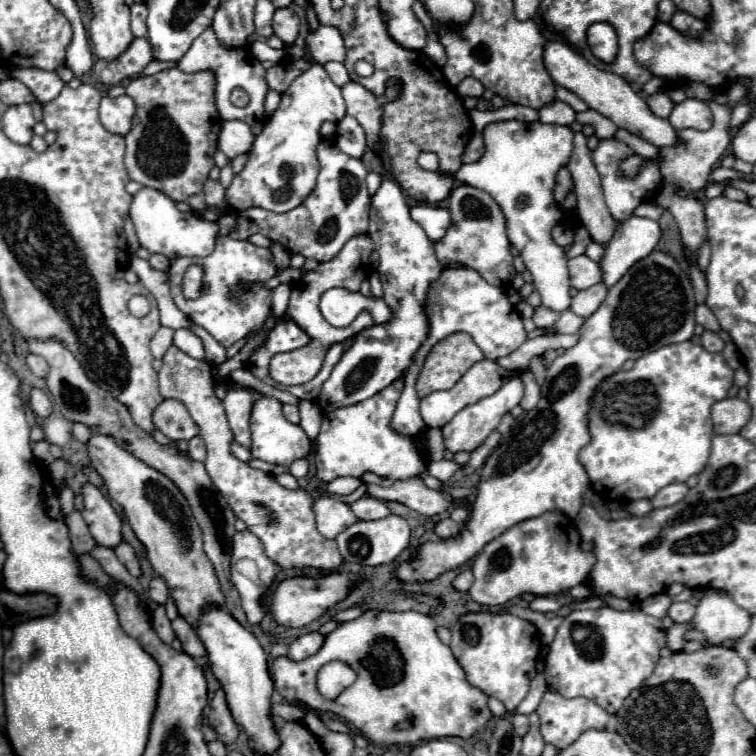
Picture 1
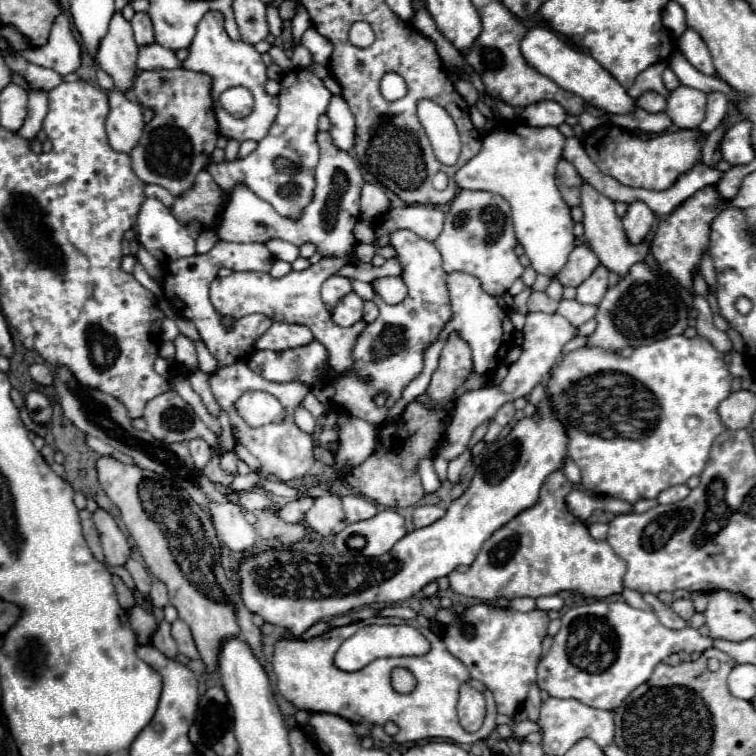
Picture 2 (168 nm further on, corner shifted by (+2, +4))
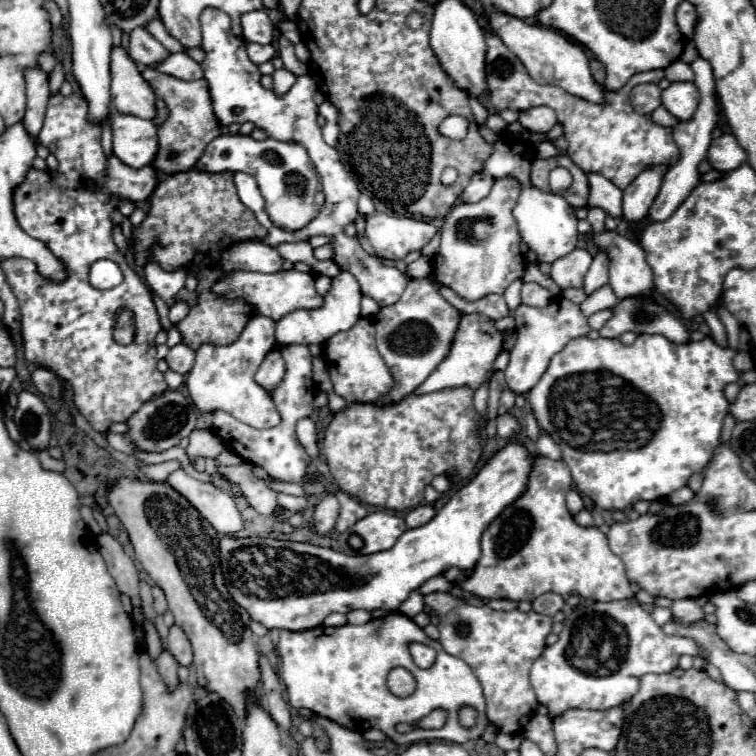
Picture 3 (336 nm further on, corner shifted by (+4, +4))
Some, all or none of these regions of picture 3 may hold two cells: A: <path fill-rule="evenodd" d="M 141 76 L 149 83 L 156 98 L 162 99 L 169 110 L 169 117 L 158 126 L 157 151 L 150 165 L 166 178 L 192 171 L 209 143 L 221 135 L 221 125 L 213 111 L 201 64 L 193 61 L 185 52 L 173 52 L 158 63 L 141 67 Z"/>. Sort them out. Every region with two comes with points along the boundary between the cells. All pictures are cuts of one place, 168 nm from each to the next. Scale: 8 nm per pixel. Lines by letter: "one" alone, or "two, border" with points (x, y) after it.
A: two, border (150, 67), (185, 80), (203, 78)

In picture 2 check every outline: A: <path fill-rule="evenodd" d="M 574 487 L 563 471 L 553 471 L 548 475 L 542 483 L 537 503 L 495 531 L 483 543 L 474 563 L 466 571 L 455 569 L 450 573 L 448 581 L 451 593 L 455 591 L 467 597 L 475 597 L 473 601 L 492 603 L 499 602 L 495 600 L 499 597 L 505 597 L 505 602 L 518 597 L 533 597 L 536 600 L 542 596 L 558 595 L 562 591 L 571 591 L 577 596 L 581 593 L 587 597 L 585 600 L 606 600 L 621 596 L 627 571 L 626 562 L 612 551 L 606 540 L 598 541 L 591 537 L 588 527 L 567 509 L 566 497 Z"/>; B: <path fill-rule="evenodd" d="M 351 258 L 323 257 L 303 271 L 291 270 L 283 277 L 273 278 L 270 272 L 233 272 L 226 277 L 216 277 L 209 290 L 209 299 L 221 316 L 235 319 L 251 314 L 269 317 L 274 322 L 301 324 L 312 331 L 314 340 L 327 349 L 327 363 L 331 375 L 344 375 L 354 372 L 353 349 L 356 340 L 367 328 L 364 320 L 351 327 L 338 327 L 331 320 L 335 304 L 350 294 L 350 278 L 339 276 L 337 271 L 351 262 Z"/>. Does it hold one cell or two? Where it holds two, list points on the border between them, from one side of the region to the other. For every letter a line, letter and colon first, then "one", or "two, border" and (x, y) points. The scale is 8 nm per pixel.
A: one
B: two, border (336, 274), (332, 274), (322, 284), (319, 291), (325, 308), (330, 312)

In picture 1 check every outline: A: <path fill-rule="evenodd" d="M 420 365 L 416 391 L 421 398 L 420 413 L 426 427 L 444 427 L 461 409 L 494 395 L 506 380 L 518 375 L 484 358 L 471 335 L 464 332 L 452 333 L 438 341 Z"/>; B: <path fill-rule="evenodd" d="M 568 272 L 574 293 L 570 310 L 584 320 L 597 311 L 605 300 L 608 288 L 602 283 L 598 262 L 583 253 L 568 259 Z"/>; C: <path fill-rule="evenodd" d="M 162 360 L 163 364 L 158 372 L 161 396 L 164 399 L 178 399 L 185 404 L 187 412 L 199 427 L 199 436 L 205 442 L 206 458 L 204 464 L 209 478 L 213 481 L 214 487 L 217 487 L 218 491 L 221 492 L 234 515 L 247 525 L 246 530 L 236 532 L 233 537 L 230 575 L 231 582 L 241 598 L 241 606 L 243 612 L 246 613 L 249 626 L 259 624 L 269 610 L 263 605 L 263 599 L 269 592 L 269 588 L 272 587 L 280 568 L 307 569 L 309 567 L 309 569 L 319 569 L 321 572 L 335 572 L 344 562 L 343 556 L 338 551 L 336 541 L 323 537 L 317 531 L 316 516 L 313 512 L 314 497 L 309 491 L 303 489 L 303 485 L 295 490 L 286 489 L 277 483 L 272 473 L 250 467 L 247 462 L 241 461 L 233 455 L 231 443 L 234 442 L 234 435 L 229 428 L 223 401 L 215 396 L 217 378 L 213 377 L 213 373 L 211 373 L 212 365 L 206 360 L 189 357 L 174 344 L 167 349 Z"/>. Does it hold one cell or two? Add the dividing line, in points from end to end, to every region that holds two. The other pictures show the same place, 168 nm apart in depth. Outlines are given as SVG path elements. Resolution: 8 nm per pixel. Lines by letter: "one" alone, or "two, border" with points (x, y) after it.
A: two, border (483, 359), (477, 360), (449, 388), (435, 390), (421, 398)
B: two, border (601, 282), (599, 281), (587, 288), (574, 291)
C: two, border (246, 530), (251, 532), (260, 541), (263, 552), (279, 568)

